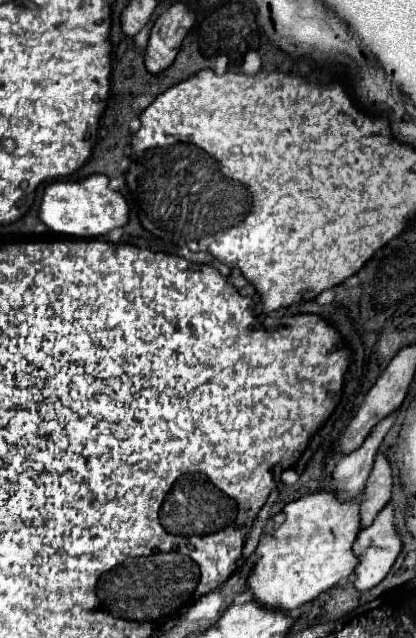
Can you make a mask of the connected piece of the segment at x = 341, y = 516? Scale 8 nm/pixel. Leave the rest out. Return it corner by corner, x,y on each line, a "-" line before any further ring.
332,491
304,495
288,503
284,513
286,521
278,529
272,521
266,523
256,547
260,561
248,579
248,589
258,603
290,611
314,601
322,591
332,589
354,573
354,567
358,567
358,555
354,555
352,545
354,539
358,539
356,535
362,529
362,523
358,501
350,499
350,503
342,503

